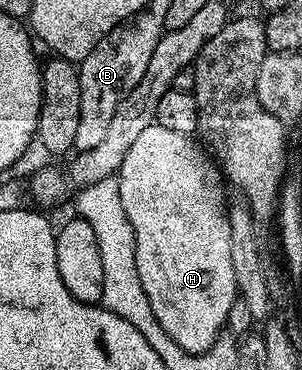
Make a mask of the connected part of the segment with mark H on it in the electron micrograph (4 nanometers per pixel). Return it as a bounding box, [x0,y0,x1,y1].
[116,123,239,354]

